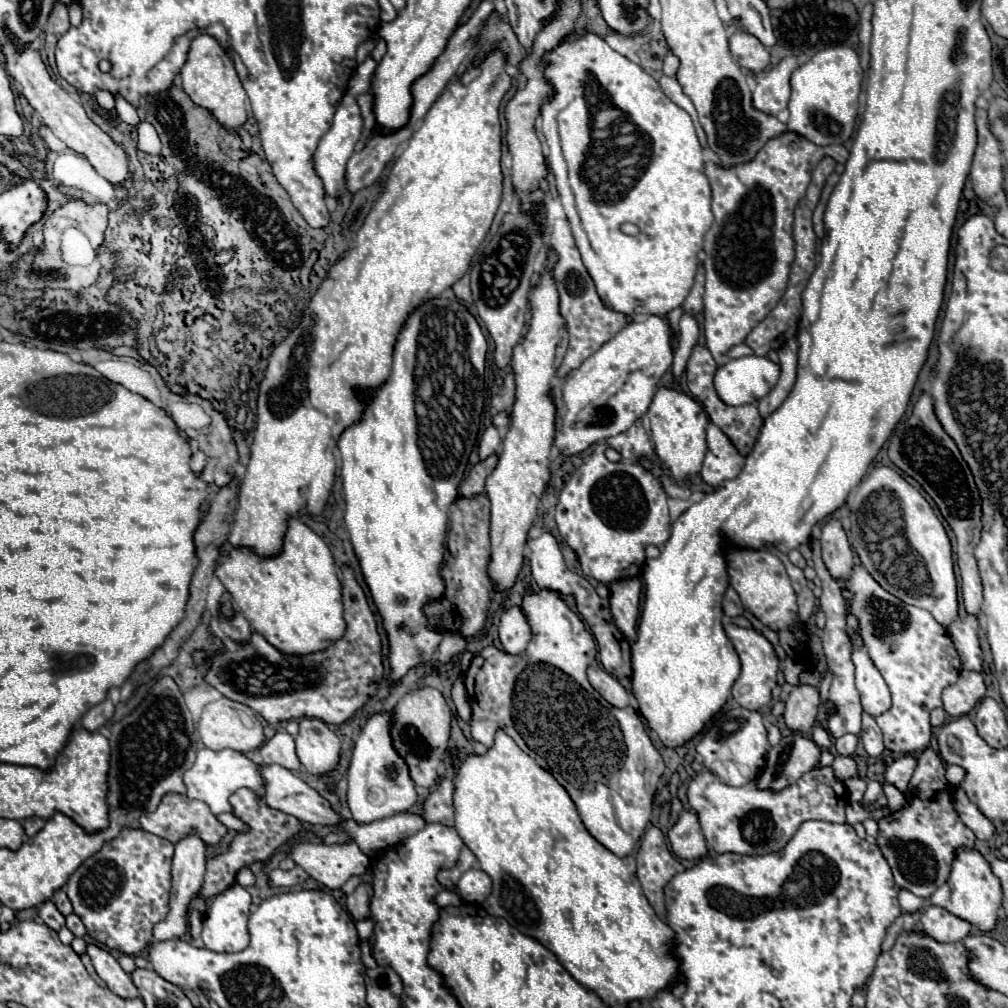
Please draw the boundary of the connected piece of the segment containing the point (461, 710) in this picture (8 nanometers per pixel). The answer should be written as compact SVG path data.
M458 676L452 684L452 698L454 698L454 704L456 704L456 712L462 720L468 720L470 718L470 704L468 702L468 696L466 696L466 688L464 688L464 677Z

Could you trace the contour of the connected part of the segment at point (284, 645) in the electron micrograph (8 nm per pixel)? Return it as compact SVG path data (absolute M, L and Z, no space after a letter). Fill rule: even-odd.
M300 518L288 520L282 550L276 556L258 556L252 548L234 548L226 552L226 560L216 566L216 576L232 596L234 608L252 624L252 630L262 634L272 646L286 654L310 654L328 648L344 634L346 622L342 618L342 586L336 576L332 552L326 542L314 534Z

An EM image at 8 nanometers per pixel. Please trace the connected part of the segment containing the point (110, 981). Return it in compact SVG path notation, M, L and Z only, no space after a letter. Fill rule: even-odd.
M88 944L86 952L92 958L92 964L94 964L98 976L106 982L106 986L116 996L120 996L120 998L136 998L138 996L138 990L132 984L130 976L120 968L120 964L116 962L116 958L108 950L98 948L96 944Z

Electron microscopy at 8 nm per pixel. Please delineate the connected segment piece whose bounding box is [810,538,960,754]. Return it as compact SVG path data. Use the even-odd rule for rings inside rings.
M816 538L810 540L812 546L812 560L818 578L822 580L822 596L820 608L826 614L824 626L824 654L828 660L828 668L832 672L832 686L830 686L830 700L834 702L834 674L836 662L846 662L846 614L854 614L860 620L858 634L868 648L868 654L876 668L880 670L882 678L886 680L892 692L892 708L890 712L878 718L878 726L884 734L884 744L892 752L920 752L928 746L932 736L930 726L930 712L942 706L942 690L952 686L960 674L960 658L958 652L948 636L948 632L932 618L930 612L908 606L890 592L886 592L870 574L868 570L858 564L852 566L848 580L836 580L828 568L824 568L824 560L820 554L820 542ZM844 590L852 594L852 600L844 598Z

